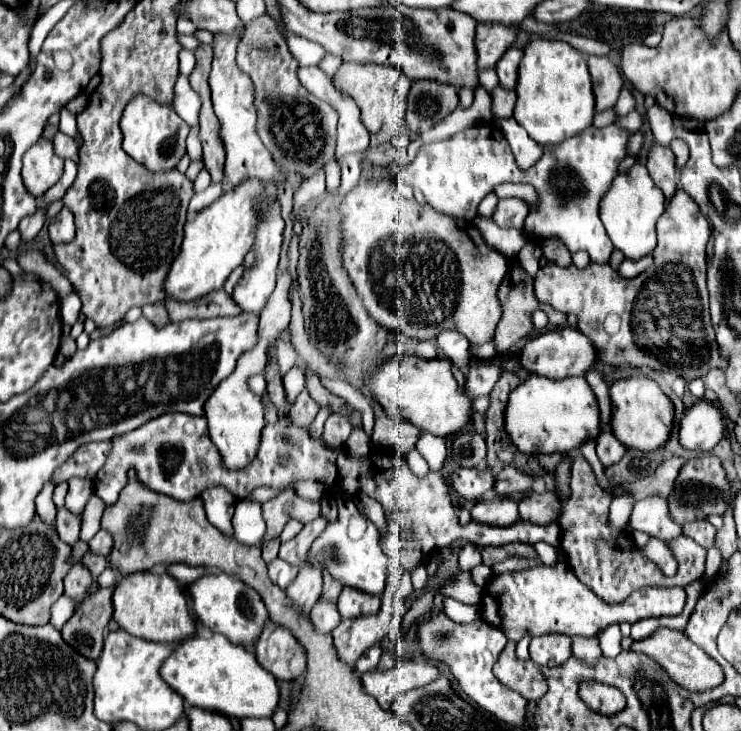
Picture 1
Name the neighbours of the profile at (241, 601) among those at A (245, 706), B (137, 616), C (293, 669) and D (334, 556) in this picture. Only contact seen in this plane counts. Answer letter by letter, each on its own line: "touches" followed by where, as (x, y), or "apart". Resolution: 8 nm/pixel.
A: touches (230, 641)
B: touches (191, 607)
C: touches (260, 633)
D: apart

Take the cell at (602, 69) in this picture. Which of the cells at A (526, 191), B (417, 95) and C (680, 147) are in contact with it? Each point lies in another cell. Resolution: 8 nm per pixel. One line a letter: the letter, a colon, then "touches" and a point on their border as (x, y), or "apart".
A: apart
B: apart
C: apart

